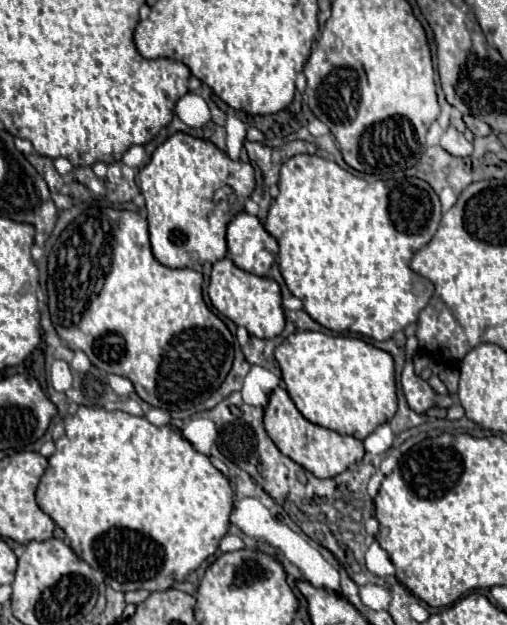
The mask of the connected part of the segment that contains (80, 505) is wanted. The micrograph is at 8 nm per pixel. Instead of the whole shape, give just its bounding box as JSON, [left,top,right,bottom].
[36,406,234,592]

